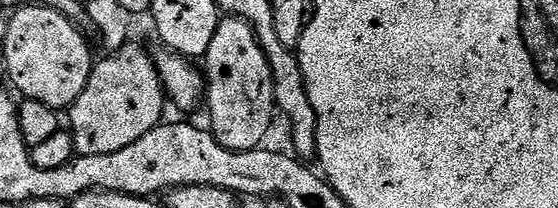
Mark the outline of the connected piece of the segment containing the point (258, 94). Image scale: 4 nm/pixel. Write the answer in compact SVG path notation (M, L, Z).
M221 18L214 41L210 41L210 49L202 60L202 74L206 80L206 108L212 118L210 130L217 141L231 151L257 150L278 112L270 61L266 61L266 53L247 21Z

